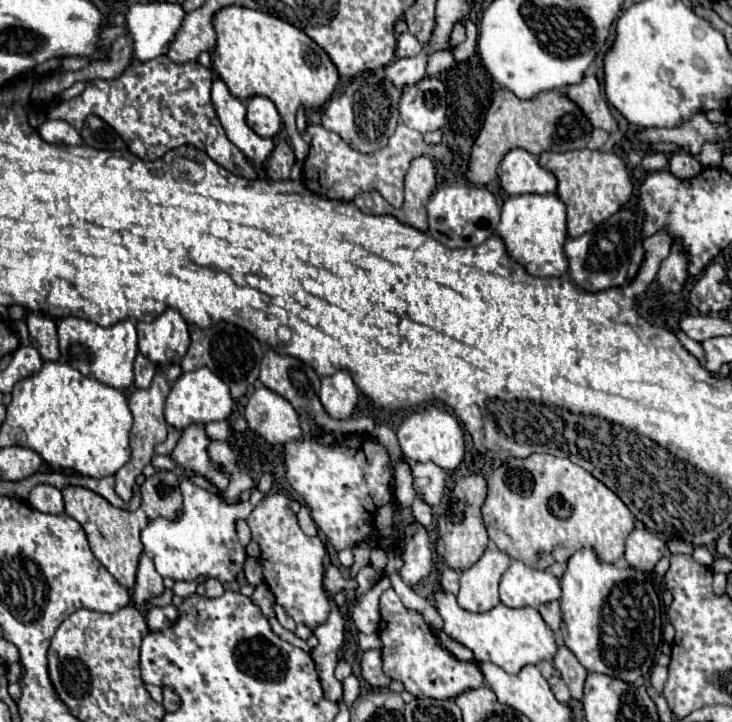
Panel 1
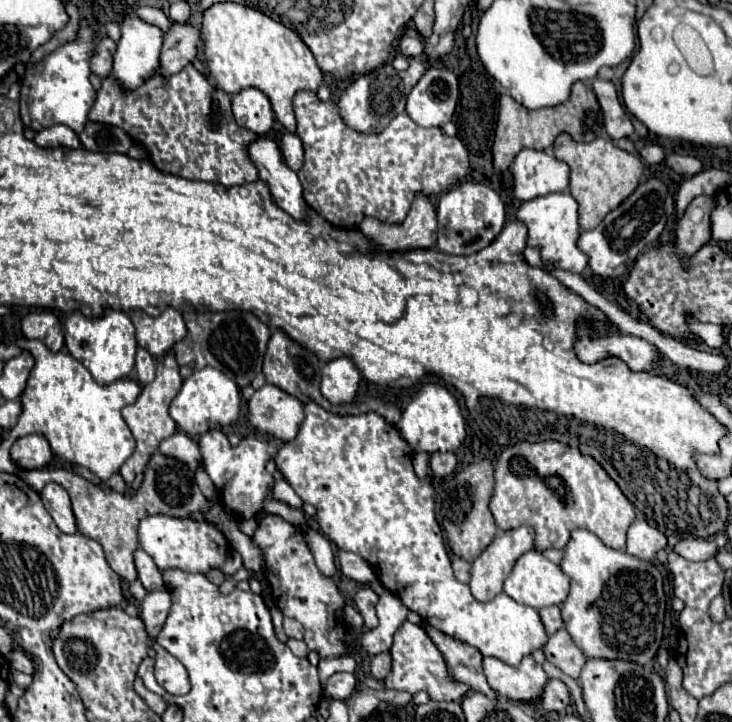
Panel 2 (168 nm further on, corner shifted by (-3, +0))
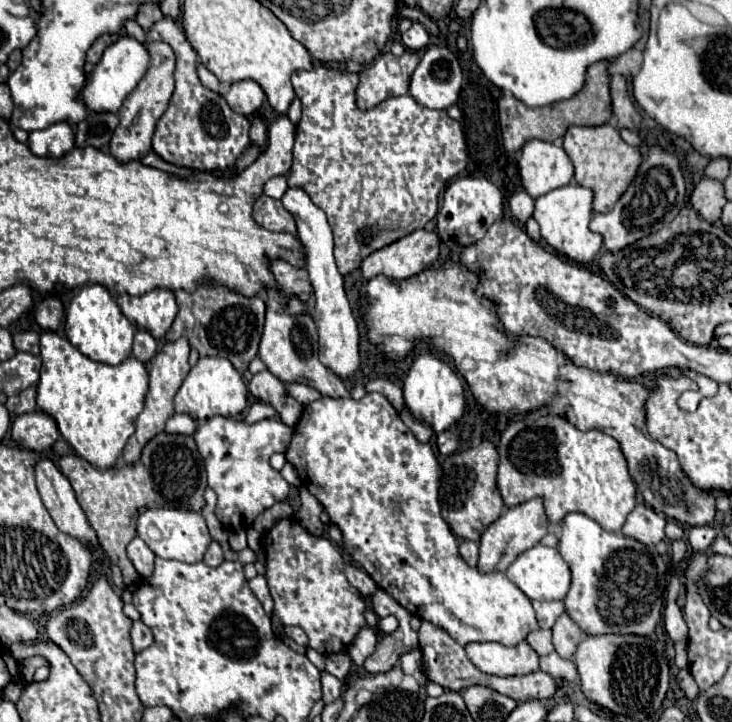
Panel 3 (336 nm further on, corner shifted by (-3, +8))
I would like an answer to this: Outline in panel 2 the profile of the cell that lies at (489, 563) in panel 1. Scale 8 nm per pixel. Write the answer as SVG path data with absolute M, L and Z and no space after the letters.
M519 527L519 529L511 529L511 531L499 531L495 535L495 539L491 541L491 545L473 561L471 581L469 581L469 589L471 589L473 597L479 603L495 599L495 595L499 595L503 591L503 581L511 573L515 561L523 553L527 553L529 549L533 549L533 531L531 531L531 527Z

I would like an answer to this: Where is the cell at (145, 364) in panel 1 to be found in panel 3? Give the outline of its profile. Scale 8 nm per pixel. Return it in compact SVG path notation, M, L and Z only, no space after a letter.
M137 331L133 341L133 357L141 359L143 363L149 363L157 351L157 341L147 331Z

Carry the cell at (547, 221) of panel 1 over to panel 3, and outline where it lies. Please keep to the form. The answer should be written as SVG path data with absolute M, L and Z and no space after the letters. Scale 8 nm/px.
M569 183L547 195L535 199L535 213L541 227L541 237L559 253L567 255L577 263L591 263L599 249L603 247L603 237L589 229L589 221L593 215L593 191L589 187L581 187L577 183Z

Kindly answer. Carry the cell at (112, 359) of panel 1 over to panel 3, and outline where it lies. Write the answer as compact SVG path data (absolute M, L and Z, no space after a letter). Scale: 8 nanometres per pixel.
M91 283L91 285L83 285L79 293L71 299L65 315L65 333L67 339L89 359L117 365L131 355L135 327L121 313L113 295L103 285Z

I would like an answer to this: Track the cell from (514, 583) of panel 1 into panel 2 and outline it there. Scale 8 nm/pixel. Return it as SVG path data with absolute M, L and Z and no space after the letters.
M531 549L517 559L513 571L505 579L503 593L507 593L517 603L525 603L533 609L543 609L543 607L549 607L549 605L561 605L565 601L565 597L569 595L569 577L561 571L561 567L551 563L539 551Z

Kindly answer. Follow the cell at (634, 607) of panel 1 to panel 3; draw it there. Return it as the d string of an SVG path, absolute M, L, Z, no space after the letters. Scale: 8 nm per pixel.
M583 513L565 515L557 549L571 567L571 589L565 597L565 609L585 633L653 635L665 595L667 567L663 559L659 565L647 545L623 533L605 531Z

